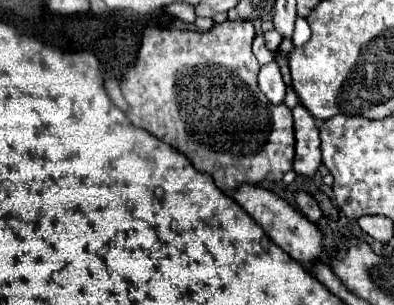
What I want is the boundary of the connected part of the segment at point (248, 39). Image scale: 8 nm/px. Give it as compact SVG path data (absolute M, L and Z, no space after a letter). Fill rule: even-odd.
M226 20L214 24L208 32L152 26L144 30L136 64L128 68L120 80L120 90L130 104L126 112L128 120L182 152L196 170L210 174L226 196L242 182L258 184L262 180L282 180L294 162L292 112L284 104L266 106L256 82L260 64L252 54L252 40L254 28L246 20Z

